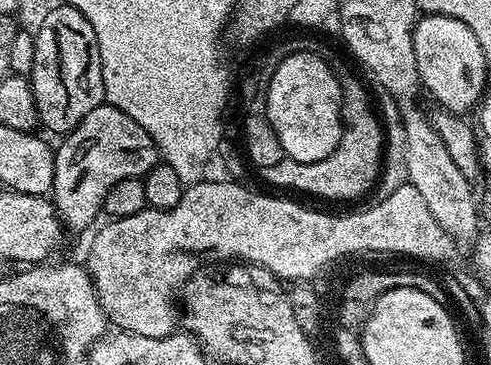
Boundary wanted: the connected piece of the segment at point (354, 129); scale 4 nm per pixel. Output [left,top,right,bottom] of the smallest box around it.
[263,72,386,203]

